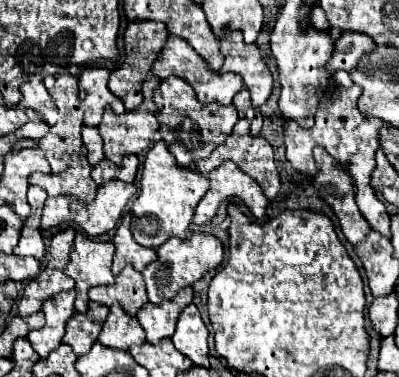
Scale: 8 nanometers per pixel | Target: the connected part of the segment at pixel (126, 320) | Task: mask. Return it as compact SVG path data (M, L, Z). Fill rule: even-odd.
M111 305L99 341L107 347L127 351L133 343L145 343L145 333L135 315L129 315L121 305Z

